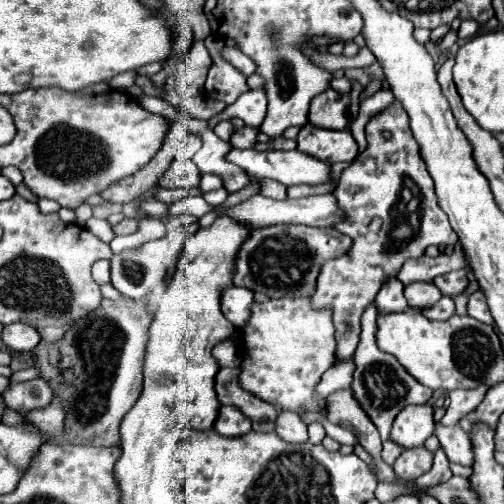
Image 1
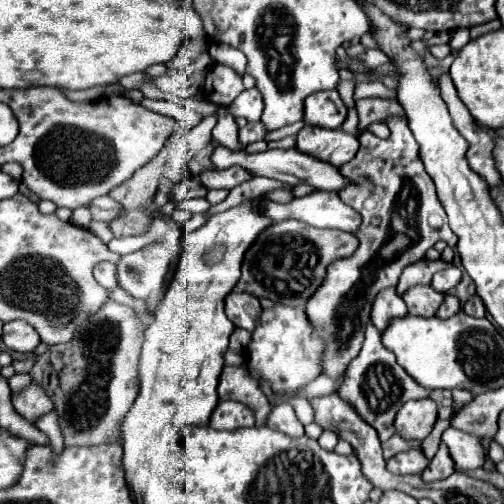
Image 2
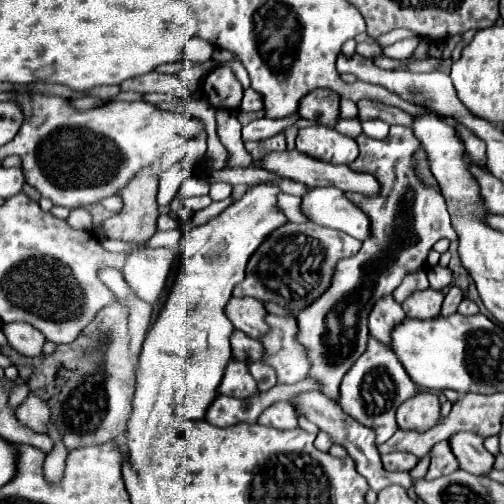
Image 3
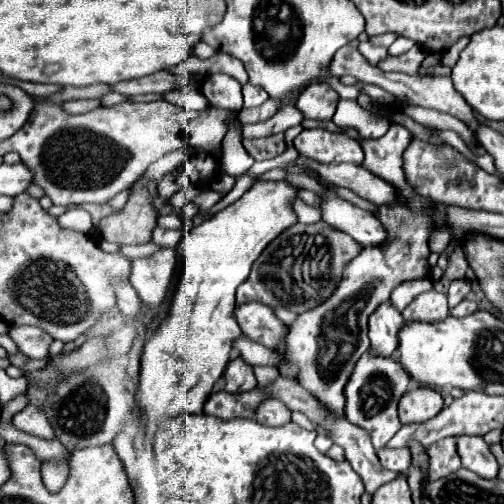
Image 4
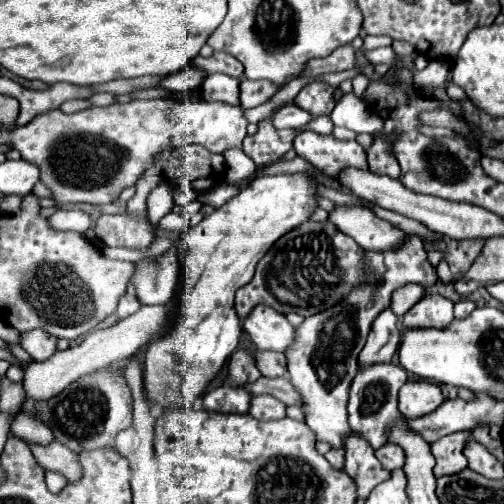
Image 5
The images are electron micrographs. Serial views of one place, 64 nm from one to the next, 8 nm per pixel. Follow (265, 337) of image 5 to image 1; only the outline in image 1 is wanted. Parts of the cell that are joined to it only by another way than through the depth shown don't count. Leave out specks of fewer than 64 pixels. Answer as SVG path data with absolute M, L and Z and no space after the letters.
M230 286L222 292L222 298L220 298L222 312L236 328L242 328L250 318L252 300L254 300L254 294L248 292L248 288Z

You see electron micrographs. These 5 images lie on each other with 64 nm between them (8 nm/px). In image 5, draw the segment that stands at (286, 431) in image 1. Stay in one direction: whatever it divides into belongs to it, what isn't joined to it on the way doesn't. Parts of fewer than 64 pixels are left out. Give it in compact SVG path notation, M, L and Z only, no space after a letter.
M254 396L250 414L256 420L264 420L264 422L282 420L282 418L286 418L286 406L280 404L280 400L276 400L272 396Z

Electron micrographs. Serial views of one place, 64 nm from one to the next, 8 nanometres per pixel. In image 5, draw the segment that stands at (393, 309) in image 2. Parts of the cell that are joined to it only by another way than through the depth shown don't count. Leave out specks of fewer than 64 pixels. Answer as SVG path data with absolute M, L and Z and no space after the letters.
M386 308L372 322L372 330L360 354L360 362L362 364L376 364L376 362L386 362L386 360L390 362L394 352L398 350L398 344L400 344L398 318L390 308Z

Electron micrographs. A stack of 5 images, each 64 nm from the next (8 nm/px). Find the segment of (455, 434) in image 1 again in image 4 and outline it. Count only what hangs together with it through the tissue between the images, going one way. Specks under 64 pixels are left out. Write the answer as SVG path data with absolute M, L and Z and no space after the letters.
M460 436L456 440L456 450L464 468L482 478L496 478L498 462L482 436Z

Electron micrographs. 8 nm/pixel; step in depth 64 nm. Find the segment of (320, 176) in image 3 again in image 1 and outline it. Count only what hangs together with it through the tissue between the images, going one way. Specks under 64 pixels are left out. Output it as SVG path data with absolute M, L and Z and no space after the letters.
M234 148L232 152L226 154L226 160L244 168L250 178L272 178L272 180L278 180L286 186L292 186L292 184L322 184L322 182L330 180L330 164L326 164L322 160L316 160L308 154L302 154L300 150L258 152L258 150L252 150L252 148L250 150L236 150Z

